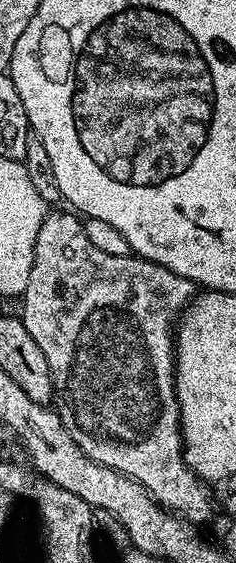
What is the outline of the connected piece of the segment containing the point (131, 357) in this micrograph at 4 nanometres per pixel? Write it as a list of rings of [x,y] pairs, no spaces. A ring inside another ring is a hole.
[[[48,212],[41,223],[29,287],[25,287],[21,298],[25,331],[41,347],[49,363],[49,375],[53,375],[53,408],[65,423],[65,431],[73,435],[73,443],[87,449],[97,464],[107,461],[105,467],[139,482],[163,508],[180,514],[186,521],[204,523],[215,509],[217,513],[217,502],[183,458],[179,404],[175,398],[174,332],[183,310],[196,296],[197,286],[155,261],[134,255],[109,255],[93,247],[83,230],[84,222],[74,212],[66,212]]]

